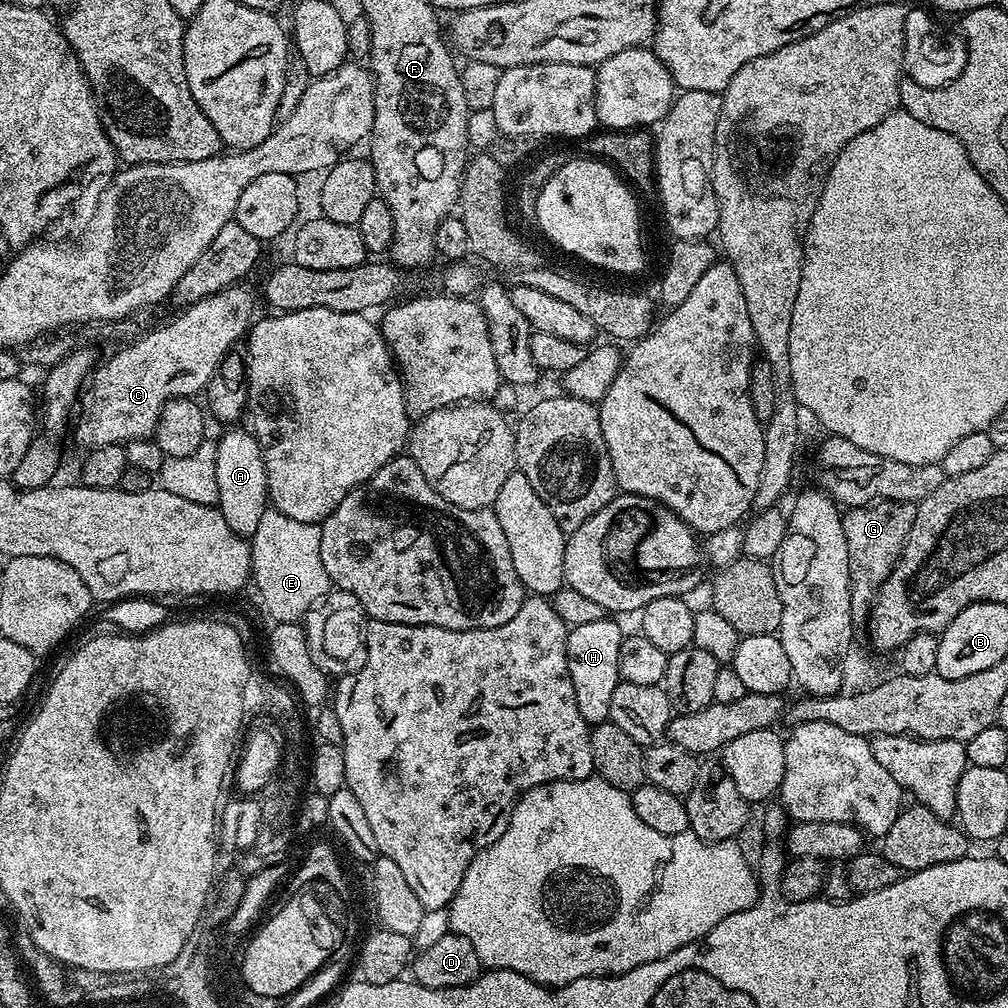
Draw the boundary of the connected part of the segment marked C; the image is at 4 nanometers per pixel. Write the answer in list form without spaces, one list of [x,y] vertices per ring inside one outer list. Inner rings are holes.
[[[243,283],[234,284],[231,288],[222,290],[218,294],[202,298],[197,302],[197,304],[187,305],[187,307],[181,311],[184,313],[182,313],[181,316],[174,317],[173,320],[165,326],[165,328],[156,328],[153,330],[153,332],[146,333],[144,337],[141,335],[139,338],[133,339],[131,343],[129,343],[133,343],[129,346],[129,348],[118,349],[117,352],[105,362],[105,364],[104,361],[97,363],[78,401],[78,416],[80,412],[80,418],[77,420],[77,422],[75,419],[74,422],[74,432],[76,428],[76,440],[81,444],[82,447],[84,447],[84,450],[91,450],[93,448],[97,448],[98,446],[106,446],[107,444],[126,445],[131,440],[142,440],[151,437],[156,431],[156,423],[158,423],[160,420],[160,416],[164,413],[164,408],[169,402],[172,400],[177,400],[178,398],[182,398],[183,396],[187,396],[189,398],[199,397],[199,392],[201,395],[201,393],[207,389],[209,382],[212,381],[212,375],[218,369],[220,369],[220,364],[224,361],[225,356],[229,355],[229,353],[235,349],[232,347],[234,347],[239,340],[241,343],[241,341],[245,339],[246,333],[250,325],[253,323],[254,317],[257,315],[257,313],[255,314],[256,300],[254,297],[252,297],[251,290],[244,287],[245,285]]]

